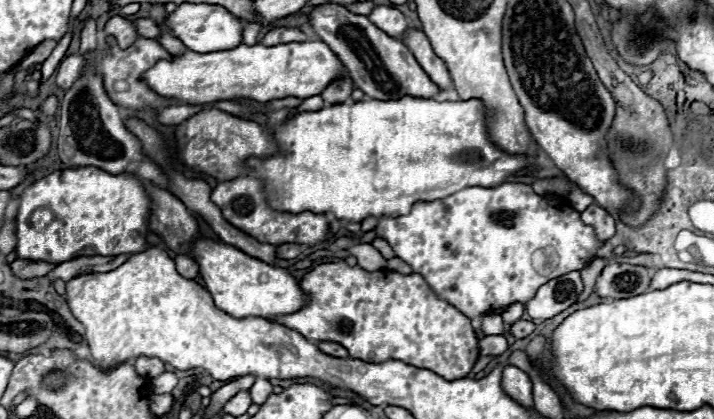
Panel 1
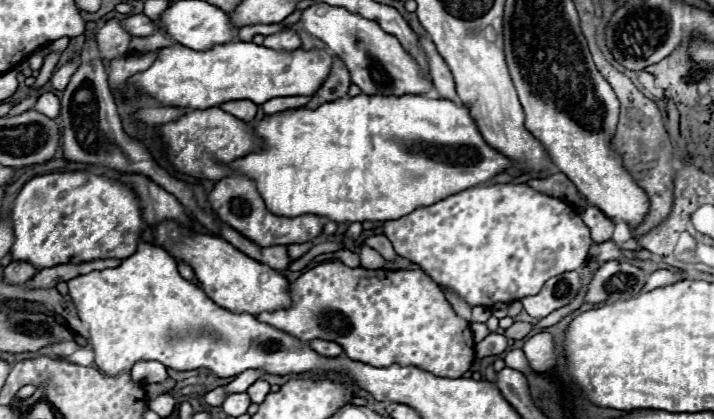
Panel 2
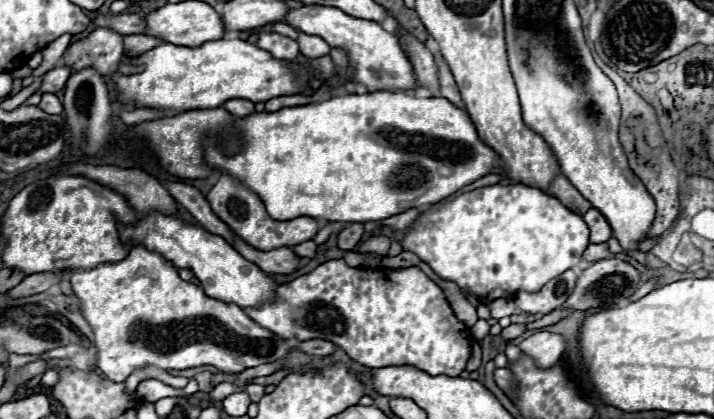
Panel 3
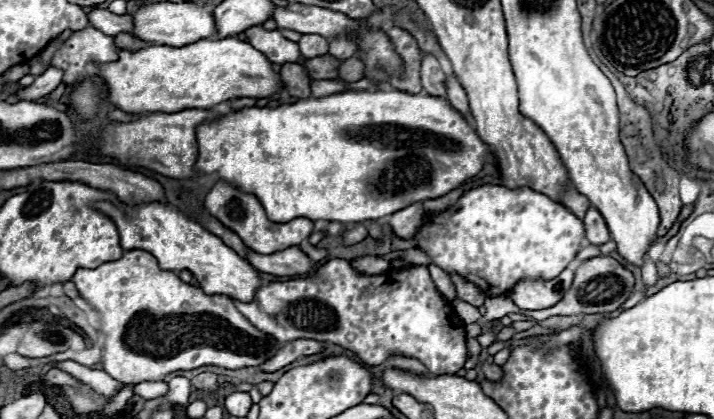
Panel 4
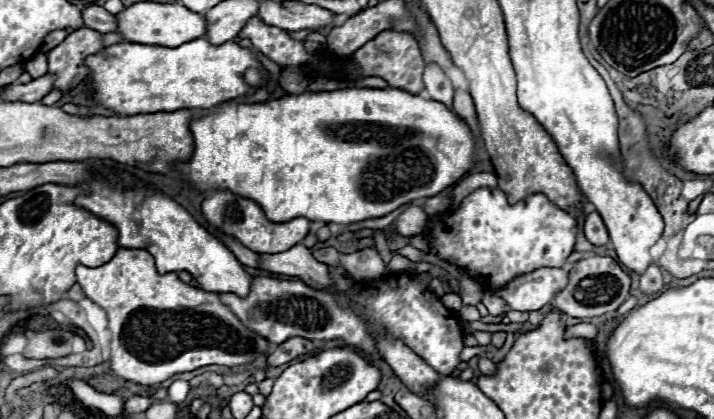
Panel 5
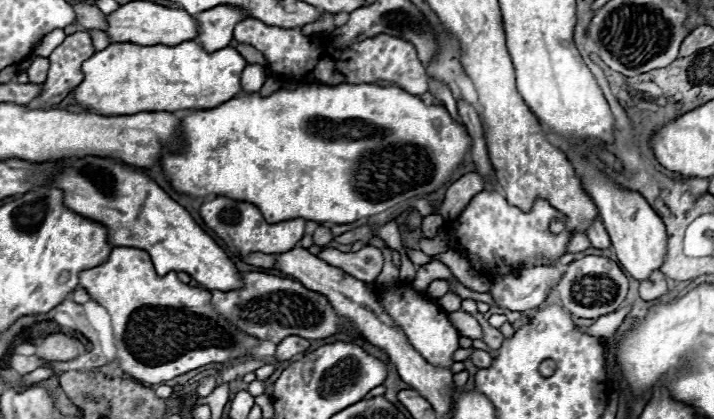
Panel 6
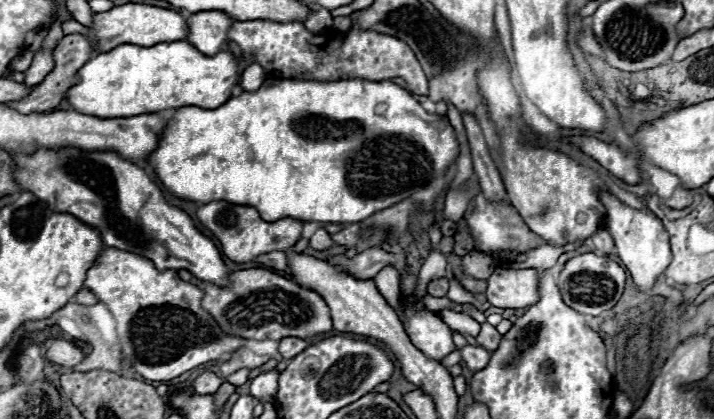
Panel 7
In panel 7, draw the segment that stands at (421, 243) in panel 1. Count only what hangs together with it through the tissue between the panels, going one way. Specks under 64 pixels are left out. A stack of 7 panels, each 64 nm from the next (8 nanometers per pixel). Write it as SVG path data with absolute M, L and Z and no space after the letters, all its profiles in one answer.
M486 200L484 206L476 208L472 214L466 216L470 234L474 236L474 248L492 256L494 252L502 250L512 250L512 252L528 252L540 244L546 244L542 238L538 238L522 220L522 216L516 212L514 206L494 206L492 202Z

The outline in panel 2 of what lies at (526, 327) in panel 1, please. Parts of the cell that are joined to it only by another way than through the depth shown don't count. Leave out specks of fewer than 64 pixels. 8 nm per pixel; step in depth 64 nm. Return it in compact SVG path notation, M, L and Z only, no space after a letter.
M514 322L514 324L504 332L504 336L506 336L506 338L512 338L512 340L520 340L520 338L524 338L530 330L532 330L532 324L528 324L528 322Z

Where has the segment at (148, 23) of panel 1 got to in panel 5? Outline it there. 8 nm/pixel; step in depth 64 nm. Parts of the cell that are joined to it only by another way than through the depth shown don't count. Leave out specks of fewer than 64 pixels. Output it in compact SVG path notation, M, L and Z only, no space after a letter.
M86 6L82 10L82 22L86 28L98 30L98 32L114 32L116 30L116 18L106 12L102 6Z

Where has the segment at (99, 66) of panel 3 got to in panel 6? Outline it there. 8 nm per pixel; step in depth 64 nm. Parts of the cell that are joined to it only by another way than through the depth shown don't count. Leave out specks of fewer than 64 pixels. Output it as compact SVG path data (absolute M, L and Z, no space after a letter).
M74 32L48 56L50 70L42 86L42 92L26 106L50 108L66 98L82 82L82 62L94 54L94 46L88 32Z

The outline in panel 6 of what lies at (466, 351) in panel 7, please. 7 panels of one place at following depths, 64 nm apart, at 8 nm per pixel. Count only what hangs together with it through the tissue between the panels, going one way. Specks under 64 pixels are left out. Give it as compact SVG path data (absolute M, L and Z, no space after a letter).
M472 350L470 360L472 360L472 364L476 368L488 368L492 364L492 356L488 352L484 352L484 350Z

